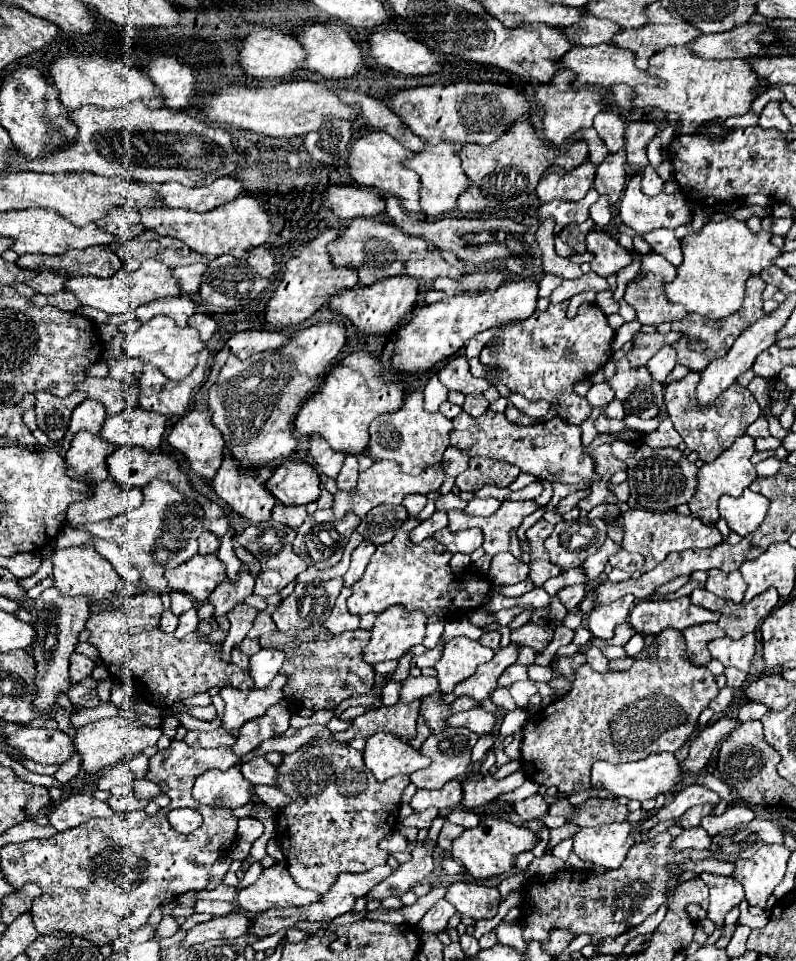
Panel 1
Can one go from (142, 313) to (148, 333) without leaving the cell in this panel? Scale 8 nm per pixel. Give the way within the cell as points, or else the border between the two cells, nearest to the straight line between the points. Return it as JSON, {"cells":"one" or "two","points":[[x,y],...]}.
{"cells":"two","points":[[142,323],[149,322],[155,316],[164,316],[172,318],[172,321],[175,321],[175,324],[181,328],[186,328],[188,325]]}

